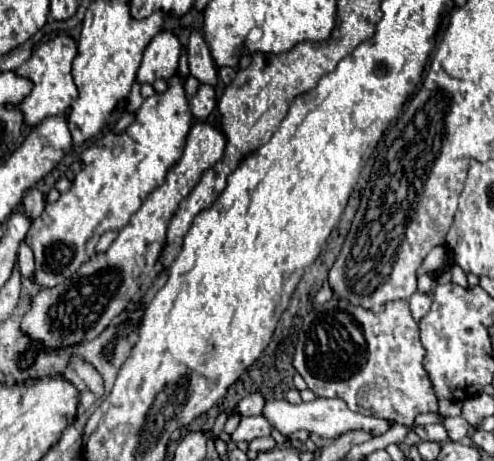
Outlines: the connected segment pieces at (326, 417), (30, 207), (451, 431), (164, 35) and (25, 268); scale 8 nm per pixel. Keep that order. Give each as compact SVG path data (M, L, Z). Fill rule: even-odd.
M316 398L312 402L302 402L298 406L286 402L286 400L272 400L272 402L266 402L262 416L266 416L268 422L272 426L276 426L282 434L290 434L296 430L308 430L312 434L318 434L320 438L326 438L326 440L334 440L334 438L348 434L352 430L364 430L364 432L370 432L372 436L382 436L384 432L388 432L392 428L392 424L388 420L352 412L344 404L344 400L340 400L340 398Z
M30 188L22 200L22 206L24 206L24 212L30 216L30 218L36 218L40 216L40 212L44 210L44 194L36 188Z
M444 418L444 428L448 430L448 438L452 442L462 442L468 436L470 424L464 418Z
M160 32L144 50L138 68L138 84L152 84L156 78L172 78L178 70L180 42L172 32Z
M24 242L20 244L20 250L18 250L18 266L20 266L20 274L24 278L30 278L34 270L34 256L32 256L32 250Z

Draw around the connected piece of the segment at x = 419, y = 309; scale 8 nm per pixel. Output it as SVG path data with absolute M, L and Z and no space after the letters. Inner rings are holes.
M416 292L408 302L410 302L412 316L414 316L416 320L420 320L420 318L424 318L424 316L428 314L428 310L430 310L430 306L432 306L432 296L426 294L426 292Z

